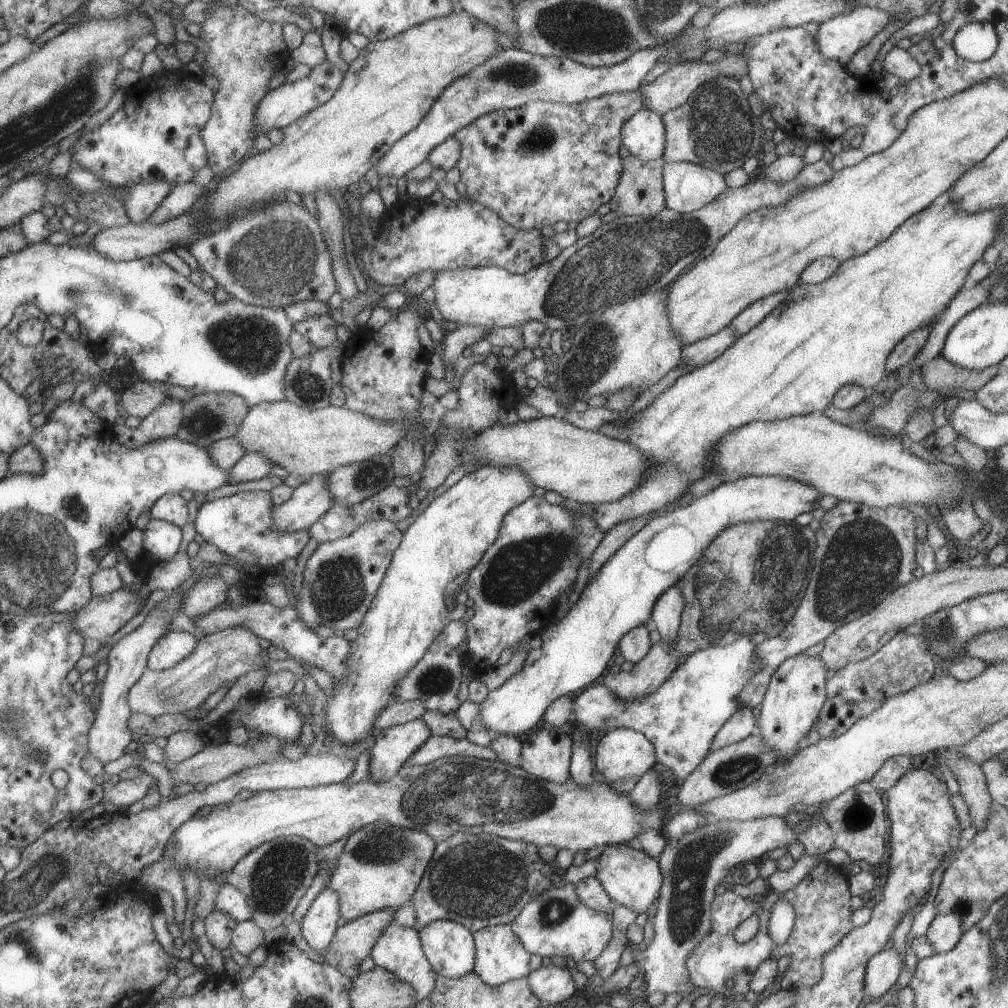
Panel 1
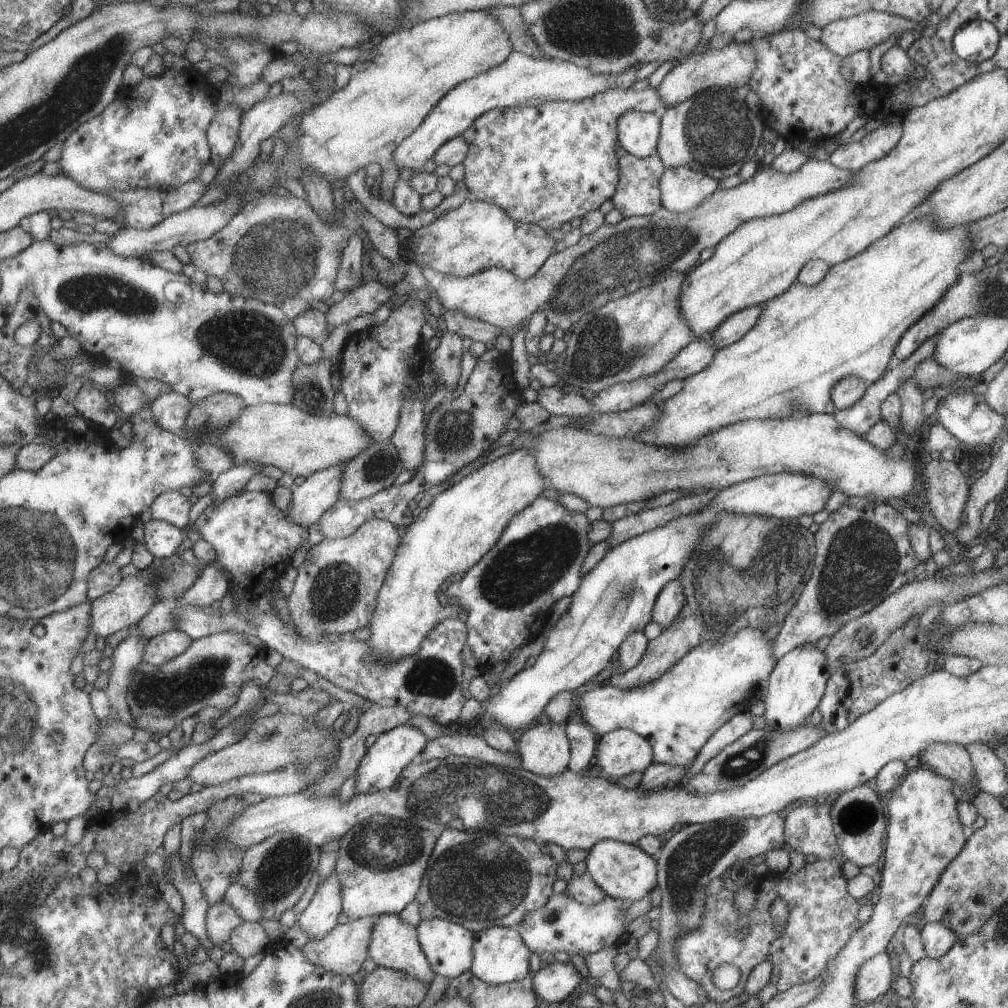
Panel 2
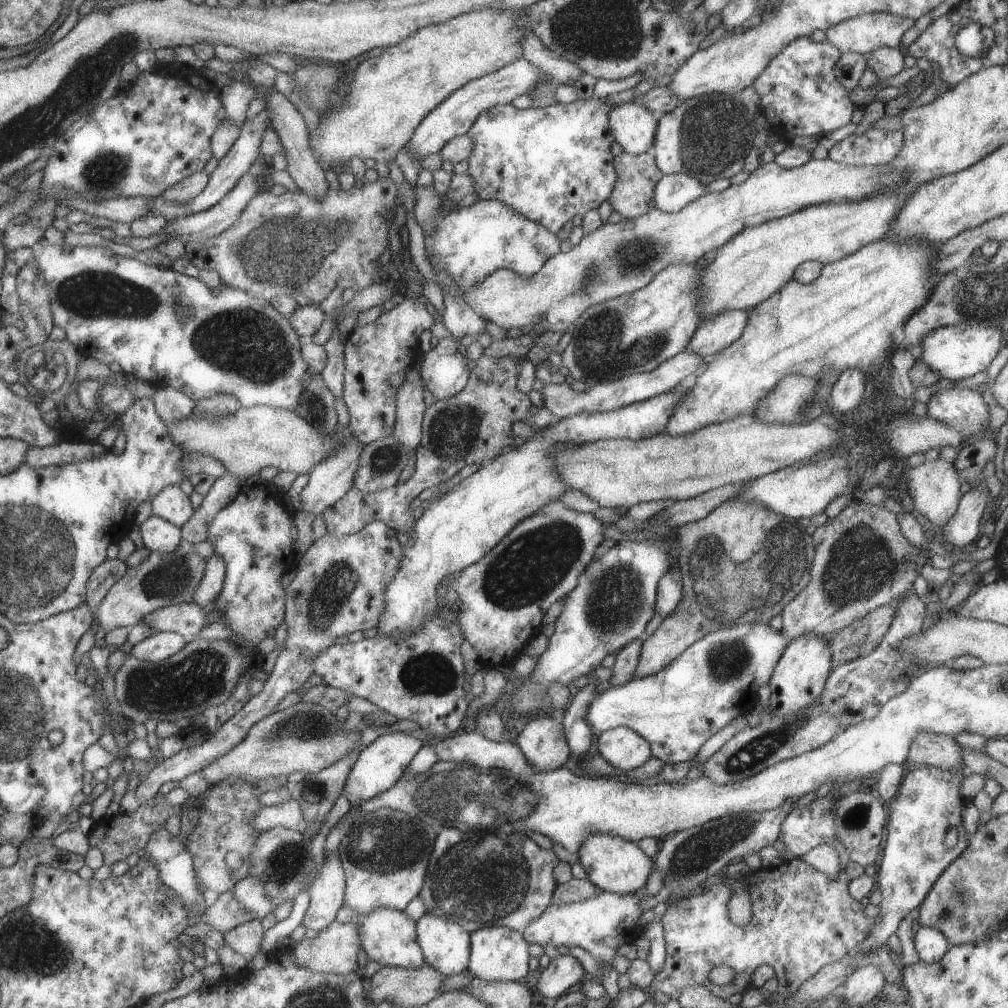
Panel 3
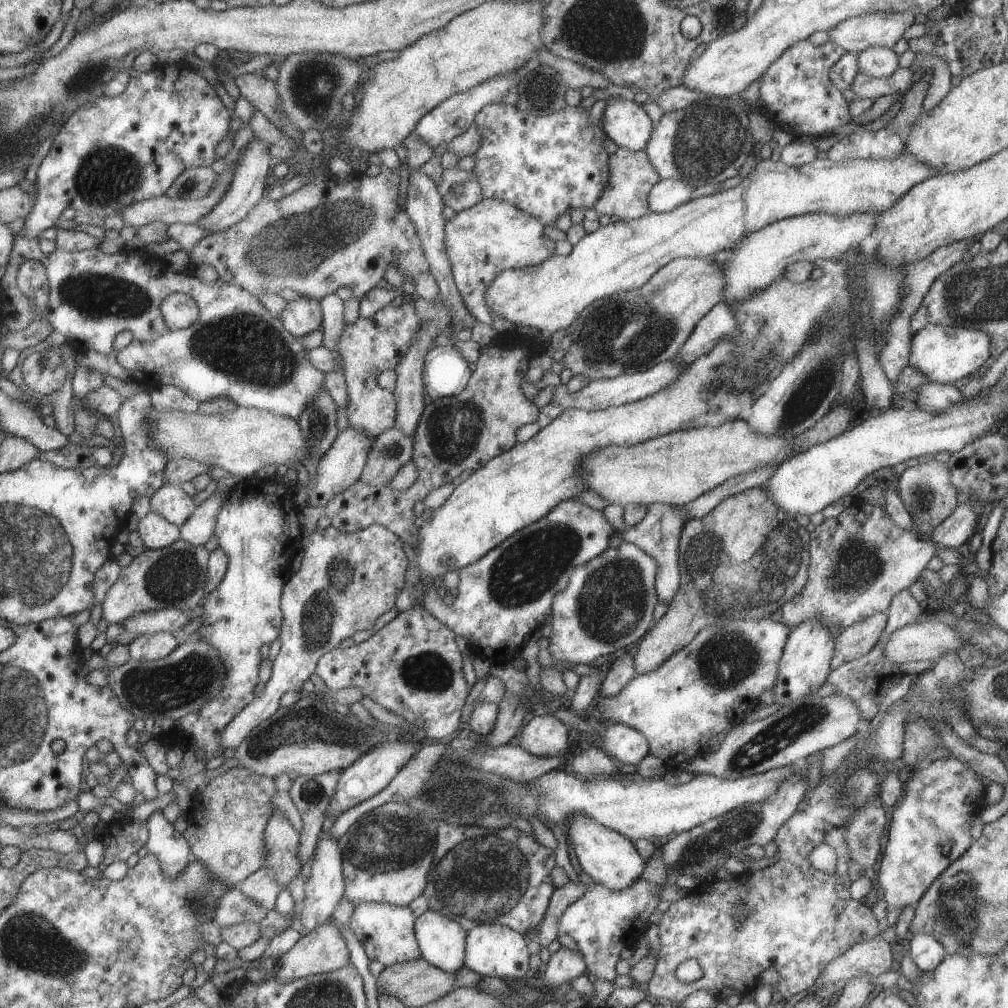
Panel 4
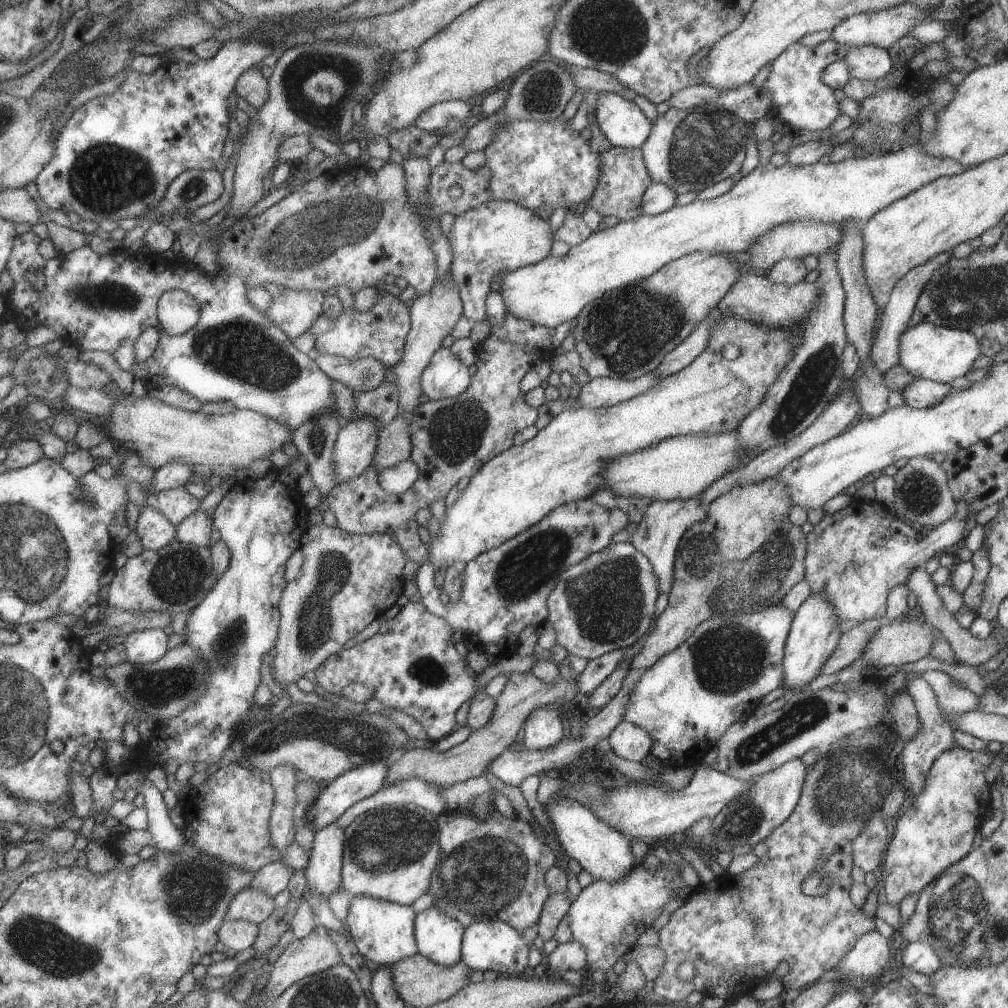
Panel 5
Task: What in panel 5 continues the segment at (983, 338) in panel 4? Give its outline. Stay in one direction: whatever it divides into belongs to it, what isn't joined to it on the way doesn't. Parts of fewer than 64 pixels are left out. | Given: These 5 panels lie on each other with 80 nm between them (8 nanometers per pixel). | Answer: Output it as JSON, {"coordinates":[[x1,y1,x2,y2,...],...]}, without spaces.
{"coordinates":[[931,323,909,324,898,336,897,350,897,365,915,379,929,379,936,383,948,383,963,376,980,355,977,339,969,331,938,327]]}

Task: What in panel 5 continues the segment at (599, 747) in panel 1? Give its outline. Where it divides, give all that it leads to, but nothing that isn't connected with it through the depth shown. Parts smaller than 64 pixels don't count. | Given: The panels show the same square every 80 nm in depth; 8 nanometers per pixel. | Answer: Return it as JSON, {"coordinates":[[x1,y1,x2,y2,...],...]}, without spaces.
{"coordinates":[[621,721,607,738,610,749,628,761,639,761,650,754,652,738,636,724]]}

